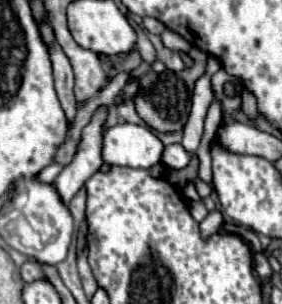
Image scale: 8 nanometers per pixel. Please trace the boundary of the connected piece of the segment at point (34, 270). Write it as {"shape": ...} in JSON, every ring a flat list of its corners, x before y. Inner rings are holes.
{"shape":[[29,261,29,263,25,263,21,267,21,277,23,277,25,283,33,283,35,279,47,279,43,269,41,269,41,265,35,263,35,261]]}

